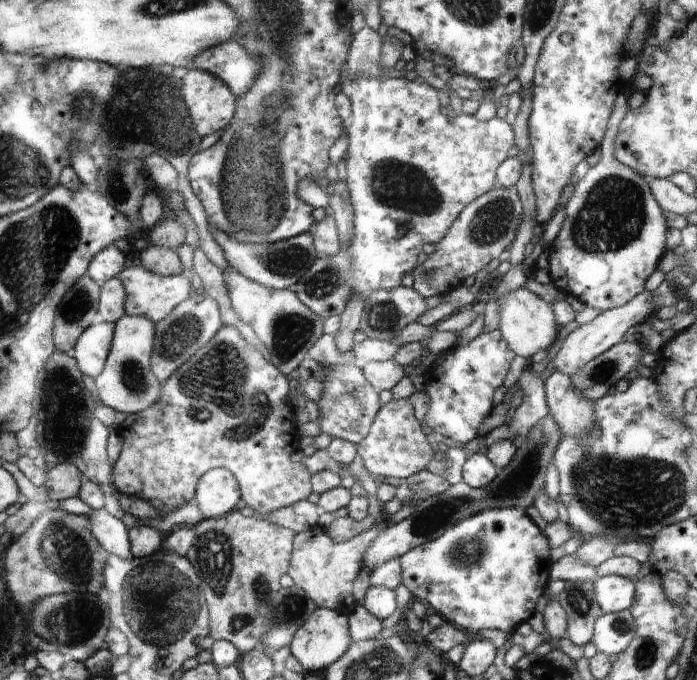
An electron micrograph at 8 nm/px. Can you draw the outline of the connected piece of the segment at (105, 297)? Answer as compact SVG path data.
M118 276L108 281L102 287L102 310L100 310L100 321L118 322L127 315L128 292L123 279Z

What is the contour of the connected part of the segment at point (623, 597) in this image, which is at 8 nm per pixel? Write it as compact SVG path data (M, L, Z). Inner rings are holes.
M606 575L596 578L595 596L604 613L615 613L630 609L637 597L633 580L620 575Z

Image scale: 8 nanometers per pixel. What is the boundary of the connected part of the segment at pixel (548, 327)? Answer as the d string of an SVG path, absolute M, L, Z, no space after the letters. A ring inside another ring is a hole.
M522 287L516 292L510 292L508 298L504 296L500 300L500 304L502 304L500 306L502 312L500 312L498 329L503 332L504 339L507 340L507 344L514 354L530 361L540 348L548 348L554 342L554 338L556 338L555 314L552 314L552 308L542 298Z

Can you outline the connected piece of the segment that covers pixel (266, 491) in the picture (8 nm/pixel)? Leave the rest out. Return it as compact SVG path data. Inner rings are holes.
M224 325L219 333L208 344L204 344L203 348L196 353L196 358L188 358L188 362L184 362L180 365L180 370L176 370L176 374L172 376L172 382L168 382L164 386L164 394L162 394L162 400L159 400L152 408L140 412L140 414L134 414L130 416L122 428L120 428L120 434L124 434L124 440L126 440L126 446L122 450L122 458L116 462L115 466L115 482L117 488L129 498L142 498L150 502L160 514L174 513L176 509L182 508L182 506L188 504L192 498L194 498L194 482L199 482L204 472L208 472L210 468L218 468L222 466L232 471L232 474L236 474L236 478L239 481L240 490L244 490L244 504L248 508L252 508L258 515L271 513L272 510L278 510L286 506L294 505L295 502L303 501L308 498L308 494L313 492L312 482L310 482L310 474L308 474L308 468L302 461L296 462L292 460L290 454L294 454L294 450L298 450L298 444L301 441L300 430L298 430L298 422L296 422L296 416L290 420L286 416L286 410L288 410L288 380L286 376L274 366L270 364L268 360L264 360L256 348L252 348L244 338L242 334L238 332L236 326Z

